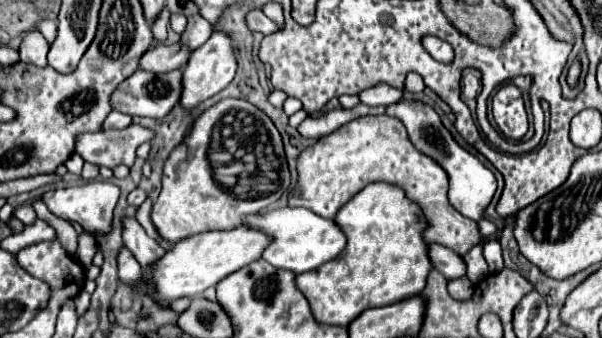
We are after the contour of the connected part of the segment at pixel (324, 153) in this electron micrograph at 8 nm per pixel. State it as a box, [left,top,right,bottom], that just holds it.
[289,117,481,257]

